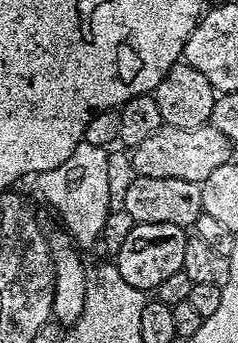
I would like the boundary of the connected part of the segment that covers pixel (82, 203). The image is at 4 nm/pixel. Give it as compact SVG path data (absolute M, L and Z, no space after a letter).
M88 142L76 145L72 157L37 176L38 191L58 210L62 223L70 230L73 242L79 248L90 247L99 242L104 221L110 216L111 206L108 197L108 151Z

